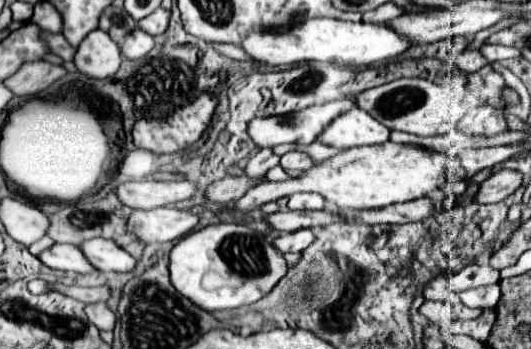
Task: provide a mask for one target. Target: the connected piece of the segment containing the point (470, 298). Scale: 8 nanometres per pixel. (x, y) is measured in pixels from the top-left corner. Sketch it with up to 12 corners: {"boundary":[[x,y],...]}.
{"boundary":[[498,285],[468,289],[460,293],[466,307],[496,307]]}

